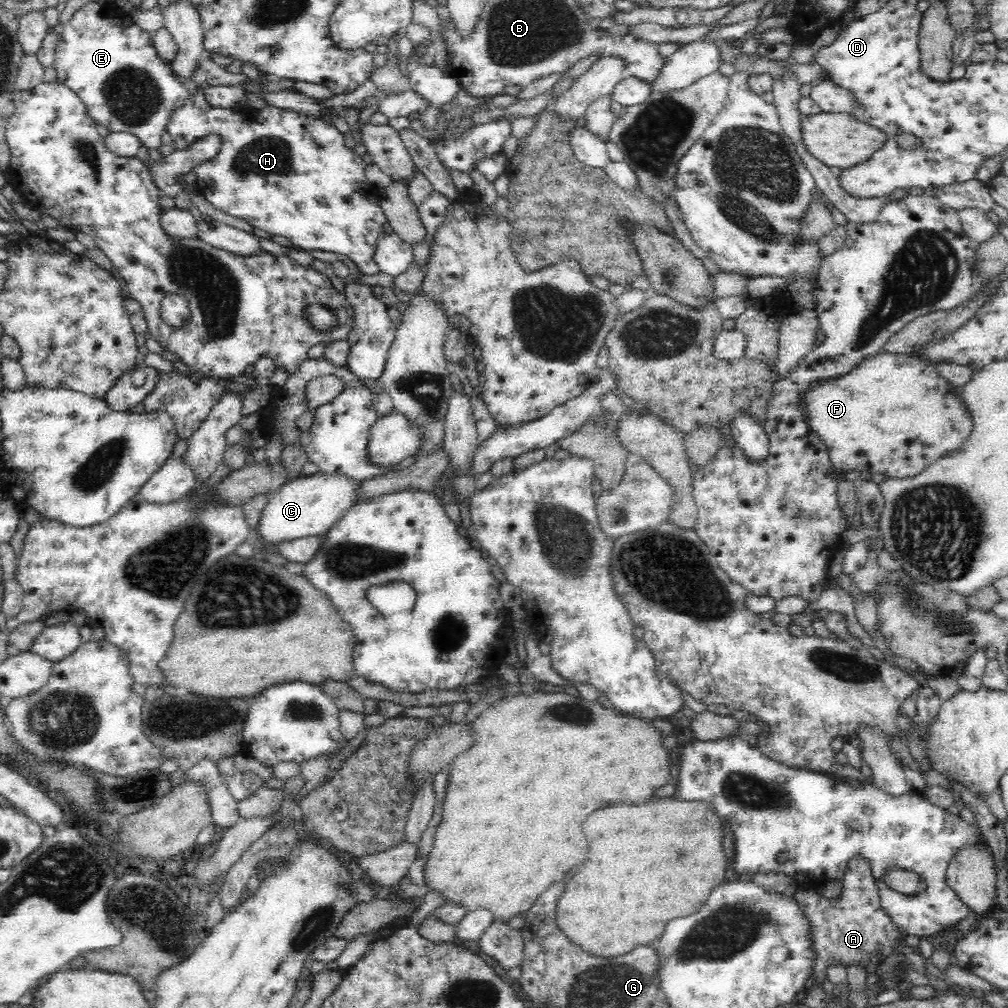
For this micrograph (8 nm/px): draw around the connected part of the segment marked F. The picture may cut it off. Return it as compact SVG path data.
M885 351L877 356L865 359L857 368L854 368L854 371L844 374L838 380L830 380L830 382L824 382L824 384L814 384L814 388L804 398L804 413L808 417L810 427L826 443L832 466L834 466L839 474L852 470L858 472L868 470L872 475L884 474L886 479L905 479L916 476L941 456L948 454L948 452L958 450L970 438L973 428L972 413L968 411L968 407L966 407L966 403L962 399L961 387L953 385L946 377L940 375L936 368L922 365L922 362L918 358L914 358L912 354L894 354L886 353Z

